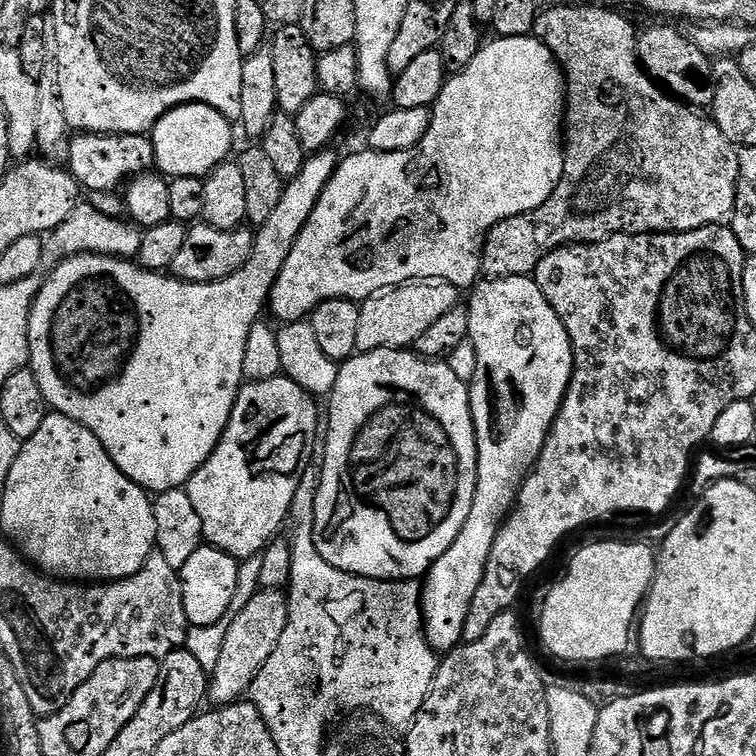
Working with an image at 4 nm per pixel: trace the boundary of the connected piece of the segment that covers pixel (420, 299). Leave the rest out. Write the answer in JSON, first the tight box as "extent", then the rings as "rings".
{"extent":[358,278,458,352],"rings":[[[422,278],[408,280],[393,288],[383,288],[375,292],[368,300],[360,304],[360,321],[358,322],[358,349],[360,352],[369,352],[379,348],[407,349],[415,345],[418,338],[442,314],[446,314],[457,307],[458,289],[448,280],[442,278]]]}

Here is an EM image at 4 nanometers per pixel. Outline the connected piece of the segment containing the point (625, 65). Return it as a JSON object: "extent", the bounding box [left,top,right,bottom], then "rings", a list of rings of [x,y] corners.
{"extent":[482,4,740,278],"rings":[[[564,4],[561,8],[548,8],[539,13],[536,18],[535,35],[543,40],[544,44],[560,61],[561,69],[566,77],[566,143],[564,146],[564,173],[558,182],[558,186],[554,190],[554,194],[550,194],[550,198],[546,202],[542,202],[542,206],[538,206],[532,212],[523,212],[514,218],[504,220],[500,224],[495,224],[488,231],[488,237],[484,239],[484,258],[482,261],[482,272],[485,277],[495,278],[498,276],[532,276],[536,271],[538,262],[542,262],[542,258],[546,258],[546,254],[550,254],[555,248],[562,248],[566,244],[595,244],[597,240],[604,240],[607,236],[618,236],[621,234],[651,234],[654,232],[689,232],[690,230],[698,230],[699,228],[710,228],[713,226],[724,226],[731,221],[732,215],[736,213],[736,187],[738,186],[738,178],[740,177],[740,153],[737,145],[730,142],[730,138],[726,138],[726,134],[722,134],[722,130],[718,130],[715,120],[709,118],[703,111],[697,110],[679,99],[673,98],[663,87],[660,88],[655,79],[644,71],[644,65],[640,63],[640,56],[636,52],[636,41],[638,39],[638,28],[635,28],[626,17],[620,12],[611,12],[608,8],[575,8],[572,4]]]}

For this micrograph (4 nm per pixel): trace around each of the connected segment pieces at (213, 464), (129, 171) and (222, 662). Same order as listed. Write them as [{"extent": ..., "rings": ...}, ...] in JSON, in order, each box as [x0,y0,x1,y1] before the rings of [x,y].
[{"extent":[186,374,322,562],"rings":[[[283,374],[269,380],[253,380],[241,387],[218,446],[186,485],[190,500],[202,518],[205,541],[211,547],[220,548],[244,562],[247,556],[259,557],[281,535],[280,527],[284,519],[289,519],[296,491],[300,488],[300,477],[309,467],[316,431],[322,428],[322,412],[316,409],[316,404],[317,397]]]},{"extent":[67,132,156,192],"rings":[[[80,132],[69,142],[67,167],[76,180],[88,191],[112,192],[120,183],[131,181],[134,176],[156,168],[156,154],[151,139],[144,134],[105,134],[103,132]]]},{"extent":[210,587,288,705],"rings":[[[261,587],[227,621],[228,633],[218,644],[216,663],[210,672],[210,700],[213,705],[235,704],[251,689],[264,663],[274,654],[288,621],[288,597],[280,588]]]}]

